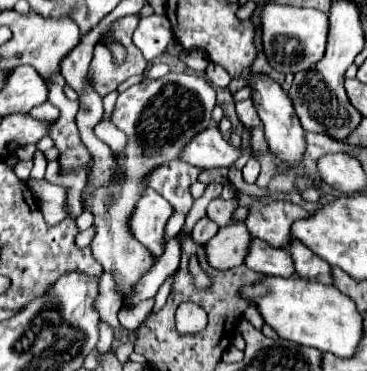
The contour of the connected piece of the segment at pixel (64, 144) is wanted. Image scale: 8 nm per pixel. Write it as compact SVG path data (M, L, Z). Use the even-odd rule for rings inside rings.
M52 73L48 77L48 89L50 89L50 101L54 107L60 109L60 119L50 125L48 135L52 137L54 145L62 151L60 163L64 171L72 171L80 165L88 165L88 149L84 147L78 127L76 127L76 113L78 113L78 103L70 101L62 87L66 85L64 77L60 73Z

